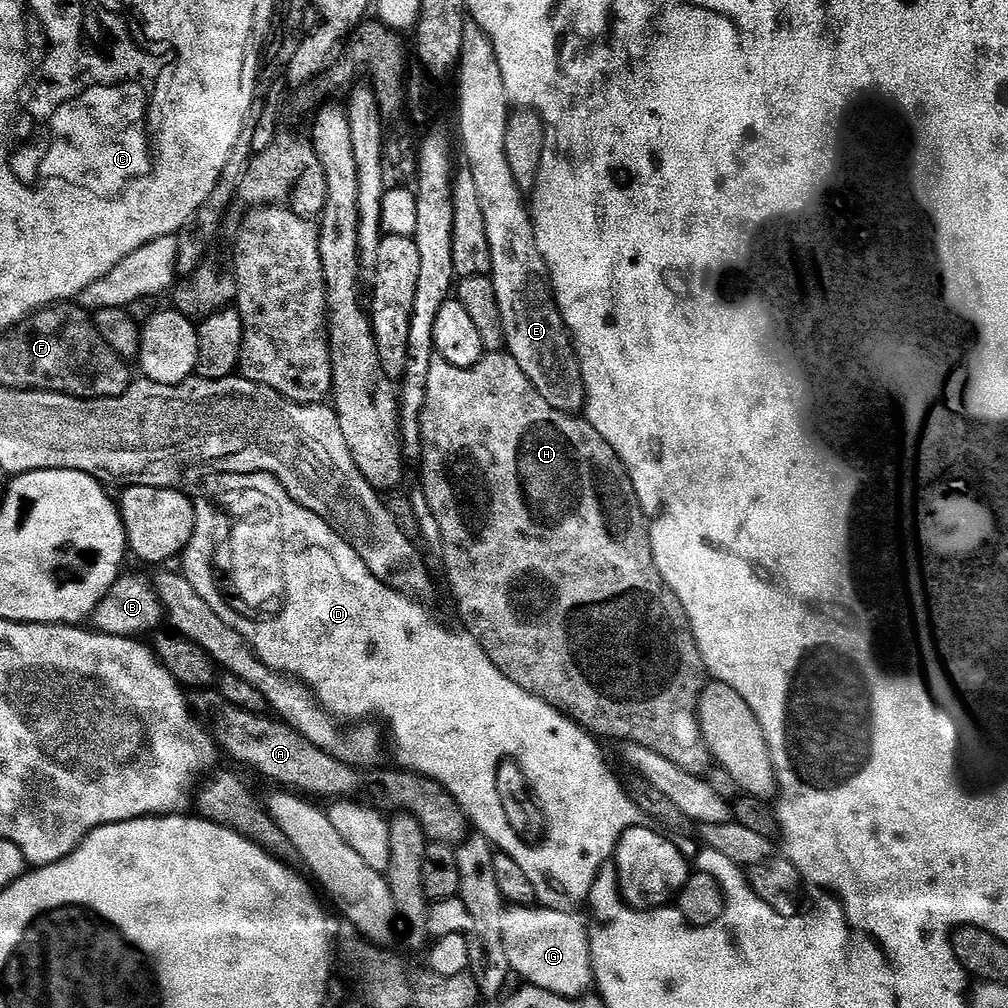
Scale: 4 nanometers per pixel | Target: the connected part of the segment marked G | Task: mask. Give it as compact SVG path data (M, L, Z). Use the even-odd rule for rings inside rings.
M508 906L503 909L502 920L504 916L504 956L503 959L506 961L509 969L513 973L520 975L525 985L541 988L547 992L553 992L556 996L571 996L573 998L580 998L585 995L584 992L593 983L594 977L592 975L592 955L590 954L590 948L588 946L588 930L589 925L580 917L580 914L576 912L556 912L552 908L546 908L543 906Z

